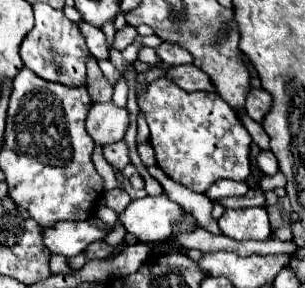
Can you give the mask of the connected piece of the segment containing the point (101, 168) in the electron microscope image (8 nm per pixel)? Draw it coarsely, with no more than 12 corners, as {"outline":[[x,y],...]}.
{"outline":[[95,145],[93,165],[103,177],[105,191],[117,187],[113,167],[103,159],[101,147]]}

